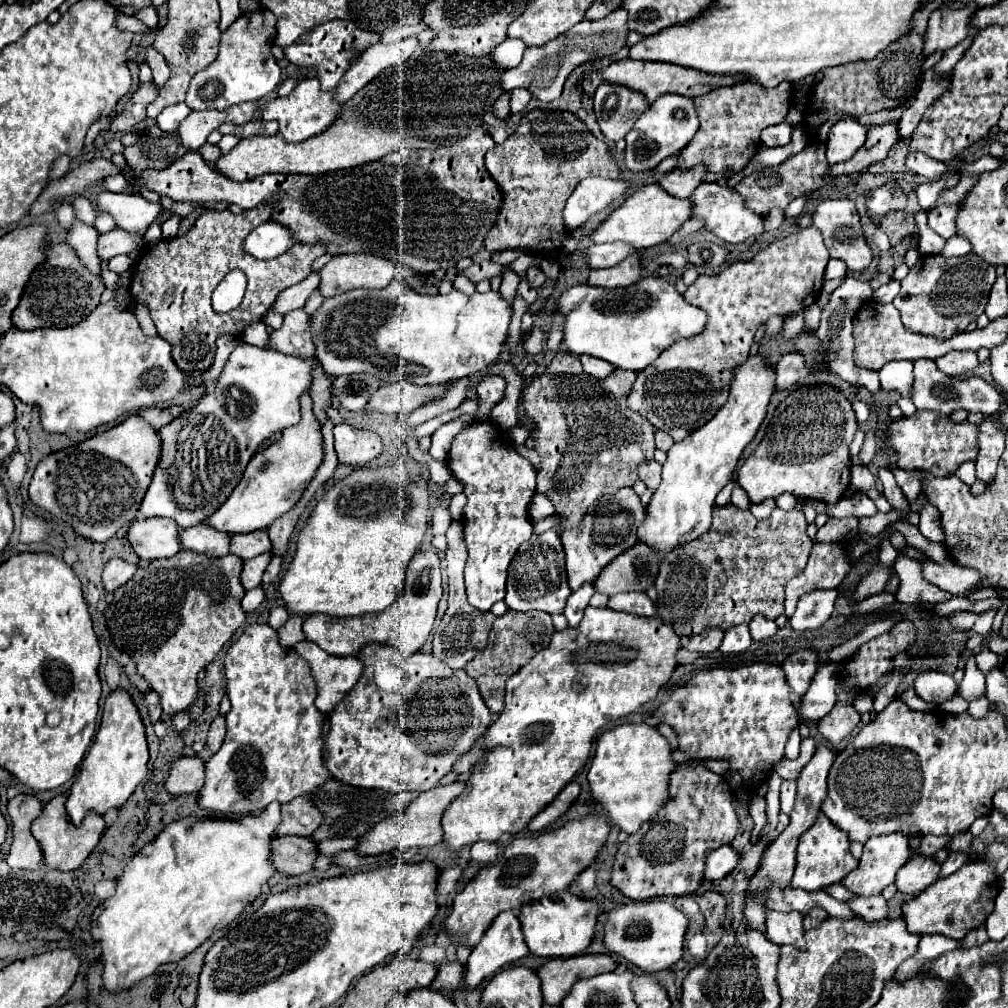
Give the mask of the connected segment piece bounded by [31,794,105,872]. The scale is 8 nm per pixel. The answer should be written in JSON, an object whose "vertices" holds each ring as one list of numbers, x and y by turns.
{"vertices":[[57,796,53,798,41,812,41,816,33,822,31,826,31,832,33,836,37,838,39,846,41,846,41,852,43,852,43,862,49,866,49,868,55,868,55,870,61,870,61,872,69,872,69,870,75,870,79,868,87,856,91,854,91,850,97,846,101,834,103,834,103,818,99,816,89,816,89,820,85,820,85,824,81,826,73,826,67,812,65,812,65,800,67,796]]}

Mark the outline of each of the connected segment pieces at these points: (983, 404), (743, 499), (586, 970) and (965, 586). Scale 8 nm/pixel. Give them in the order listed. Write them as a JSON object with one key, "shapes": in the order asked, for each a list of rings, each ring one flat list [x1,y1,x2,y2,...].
{"shapes":[[[929,358,915,360,913,364,915,364,915,370,913,370,915,378,911,386,911,400,917,410,933,410,933,412,939,412,941,416,949,416,957,410,967,410,969,414,975,414,975,412,989,414,997,410,997,404,1001,404,1001,394,997,392,997,388,993,388,983,378,971,376,961,380,961,378,947,376,945,372,939,372,935,362]],[[735,486,735,488,733,488,731,502,733,502,737,508,741,508,741,510,749,510,749,506,751,506,751,502,749,502,747,494,745,494,745,492,743,492,743,488,739,488,739,486]],[[583,954,569,960,549,960,537,970,543,990,543,1002,559,1004,569,994,575,982,599,976,603,972,613,972,615,968,617,962,607,954]],[[923,558,923,560,919,560,919,564,921,564,923,578,927,582,939,586,941,590,951,592,953,596,967,596,971,590,977,588,977,584,981,580,979,572,973,572,971,568,959,566,953,560,939,566,935,560]]]}

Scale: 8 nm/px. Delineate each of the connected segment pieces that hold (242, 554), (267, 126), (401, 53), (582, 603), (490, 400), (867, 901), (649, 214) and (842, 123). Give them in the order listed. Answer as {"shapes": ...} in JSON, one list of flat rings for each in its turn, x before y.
{"shapes":[[[255,530,249,534,237,534,229,542,229,554,239,556,241,560,249,560,257,554,269,552,271,540,267,536,267,530]],[[251,120,243,126,233,126,233,124,223,124,219,128,221,134,233,134,239,138,247,138,247,136,273,136,277,132,277,124,275,122,263,122,263,120]],[[415,36,405,38,398,44,379,42,369,46,341,78,335,92,335,102,339,104,347,102,355,92,359,92,365,84,369,84,381,70,395,66,401,58,404,59,404,56,407,62,418,49,419,41]],[[583,584,579,590,575,590,569,598,567,598,567,604,565,604,565,610,563,614,567,616,567,622,571,628,575,628,581,618,583,618,583,610,587,608,589,604,589,598,593,596,593,584]],[[485,376,485,378,481,378,481,382,477,386,481,408,475,414,475,418,487,418,491,414,493,404,497,404,503,398,503,390,505,390,505,380,501,376]],[[853,896,851,900,847,900,847,904,851,906,851,910,861,916,863,920,871,920,877,922,881,918,887,918,887,902,885,898,879,896,871,896,871,898,861,898,861,896]],[[649,184,641,186,635,192,631,192,625,202,615,208,591,234,589,238,595,244,607,244,607,242,625,242,633,248,649,248,665,242,673,232,677,232,683,222,691,218,691,204,687,200,679,200,669,196,661,186]],[[853,118,839,120,831,130,829,130,829,140,827,140,827,160,829,164,845,162,849,160,861,144,865,144,867,130]]]}

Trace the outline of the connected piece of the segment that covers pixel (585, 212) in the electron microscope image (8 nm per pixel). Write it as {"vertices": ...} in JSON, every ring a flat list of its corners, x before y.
{"vertices":[[597,176,581,180,563,210,565,230,573,232,575,228,579,228,595,212,603,210,607,204,619,198,627,188,629,188,629,182,623,182,623,180,597,178]]}

